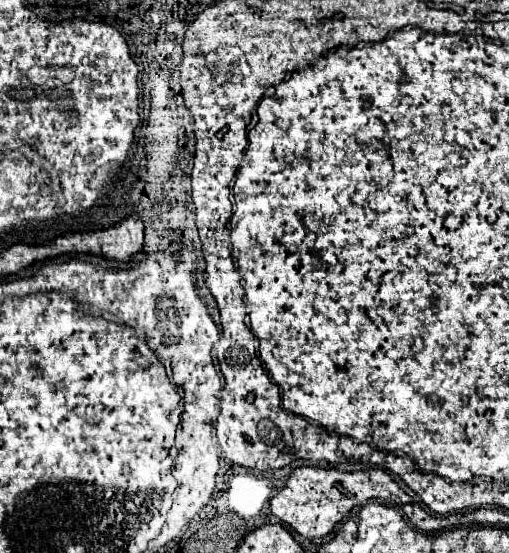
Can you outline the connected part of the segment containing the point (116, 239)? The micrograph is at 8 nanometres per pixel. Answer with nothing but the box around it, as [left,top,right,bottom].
[98,216,144,262]

